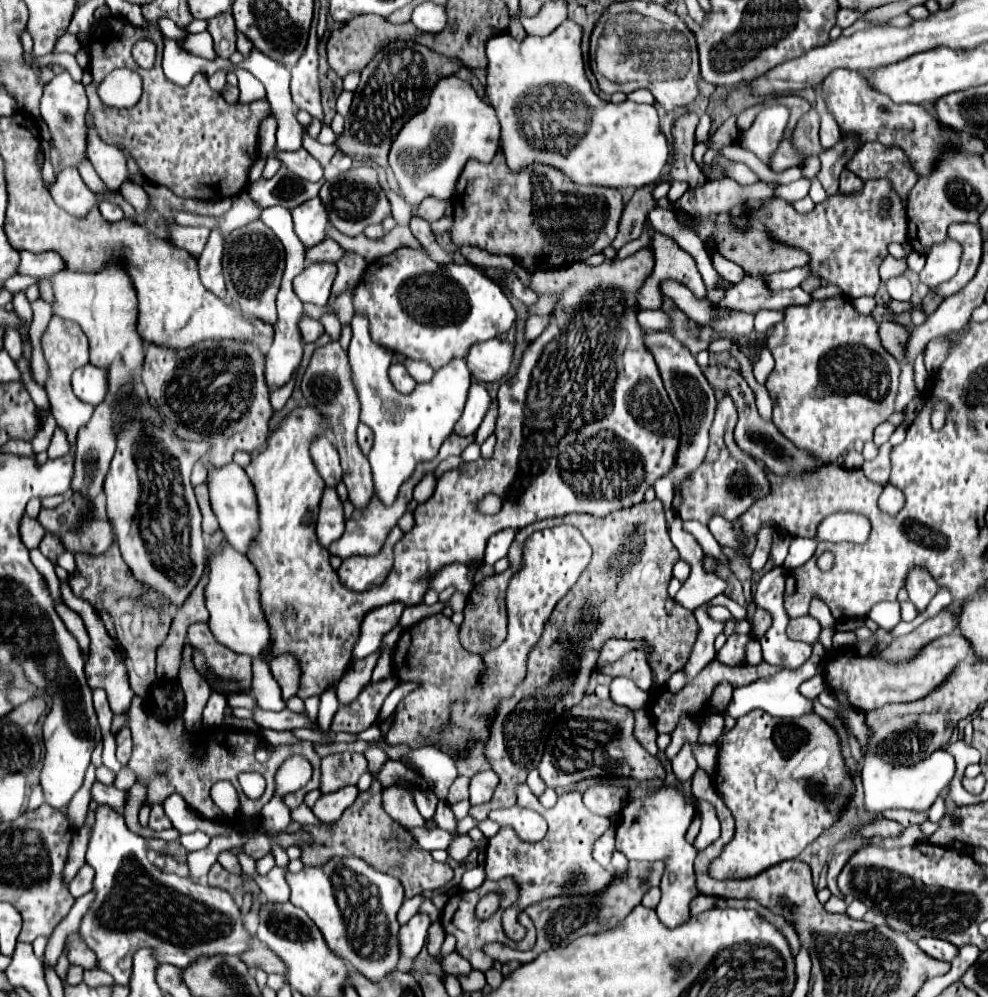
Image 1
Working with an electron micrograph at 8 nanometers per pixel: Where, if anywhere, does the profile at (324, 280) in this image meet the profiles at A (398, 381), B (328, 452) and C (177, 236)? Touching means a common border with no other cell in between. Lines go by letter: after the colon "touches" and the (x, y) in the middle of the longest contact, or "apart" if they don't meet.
A: apart
B: apart
C: apart

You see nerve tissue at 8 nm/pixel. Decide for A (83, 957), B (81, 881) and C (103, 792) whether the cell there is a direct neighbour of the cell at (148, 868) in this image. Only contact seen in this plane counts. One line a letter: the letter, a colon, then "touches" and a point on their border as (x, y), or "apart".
A: touches (89, 948)
B: touches (94, 874)
C: touches (110, 806)

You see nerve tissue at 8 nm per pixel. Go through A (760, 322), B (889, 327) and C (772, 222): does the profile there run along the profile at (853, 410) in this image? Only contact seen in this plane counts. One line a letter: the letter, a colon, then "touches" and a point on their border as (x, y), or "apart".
A: touches (772, 327)
B: touches (885, 346)
C: touches (846, 295)

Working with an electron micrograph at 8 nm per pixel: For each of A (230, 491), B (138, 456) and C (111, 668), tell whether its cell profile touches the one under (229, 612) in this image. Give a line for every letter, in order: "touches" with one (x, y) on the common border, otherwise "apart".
A: touches (234, 547)
B: touches (205, 563)
C: apart

